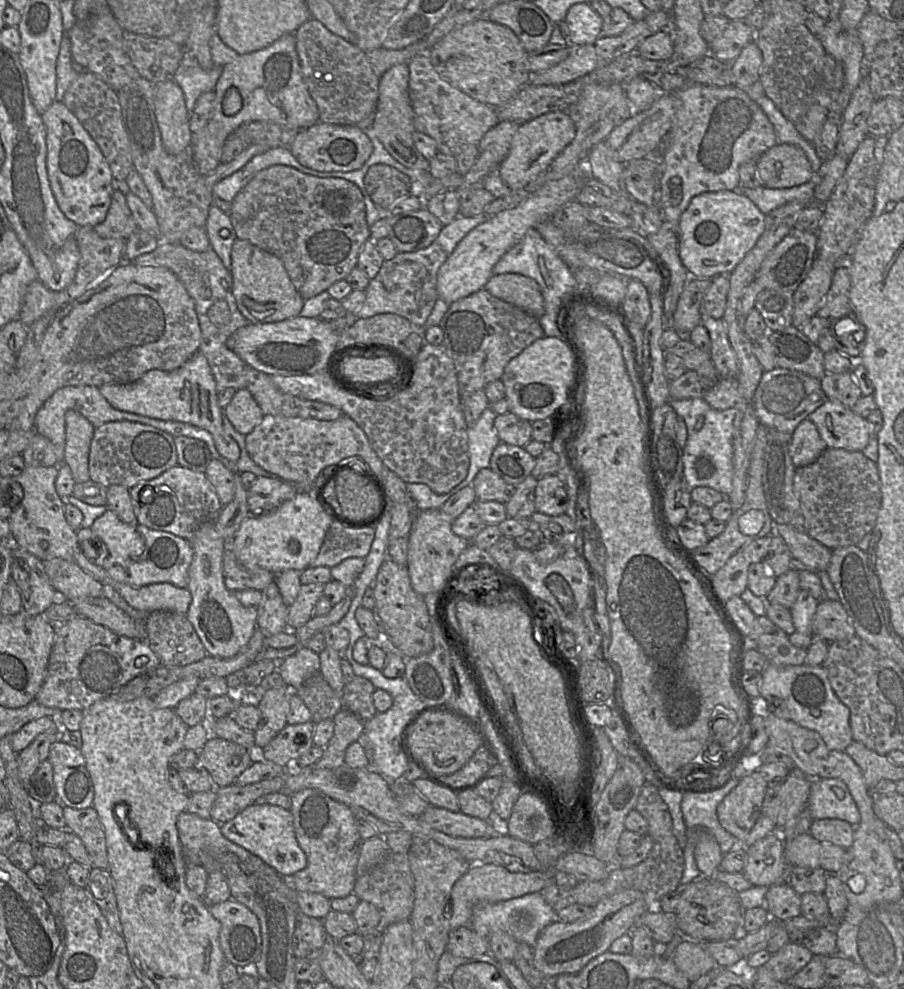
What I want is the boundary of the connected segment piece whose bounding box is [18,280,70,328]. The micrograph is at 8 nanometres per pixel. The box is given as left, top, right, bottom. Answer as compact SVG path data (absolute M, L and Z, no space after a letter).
M35 280L27 288L18 320L28 328L45 313L56 313L69 301L65 290L52 291L39 280Z

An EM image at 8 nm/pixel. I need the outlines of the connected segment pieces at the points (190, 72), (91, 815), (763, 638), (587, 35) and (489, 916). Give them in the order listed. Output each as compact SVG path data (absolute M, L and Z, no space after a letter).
M186 61L177 69L172 79L181 87L187 110L191 113L198 97L209 91L214 91L218 79L223 72L223 67L213 66L204 70L193 61Z
M63 806L63 815L67 829L83 842L93 867L108 869L106 839L97 811L92 806L86 809Z
M766 616L756 618L754 629L746 639L749 648L754 648L763 654L767 663L776 666L804 664L807 650L792 645L789 635Z
M590 3L572 5L563 21L569 30L569 45L586 45L602 34L603 19Z
M537 892L495 903L480 902L473 908L469 926L489 939L494 932L505 931L518 943L523 942L534 947L541 931L556 920L557 912Z

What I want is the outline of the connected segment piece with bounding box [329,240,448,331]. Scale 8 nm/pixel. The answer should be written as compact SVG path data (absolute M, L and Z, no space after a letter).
M435 240L430 246L416 252L398 252L391 260L384 260L377 275L370 279L365 289L365 300L357 313L346 313L345 316L329 320L333 330L344 331L358 318L368 318L379 313L394 313L411 322L424 326L428 319L438 293L437 275L448 254Z

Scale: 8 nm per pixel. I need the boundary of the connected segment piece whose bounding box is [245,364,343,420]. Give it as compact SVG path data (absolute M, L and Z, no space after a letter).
M246 364L246 389L251 393L263 414L286 417L336 420L342 411L321 401L302 399L281 391L272 381L272 376Z

